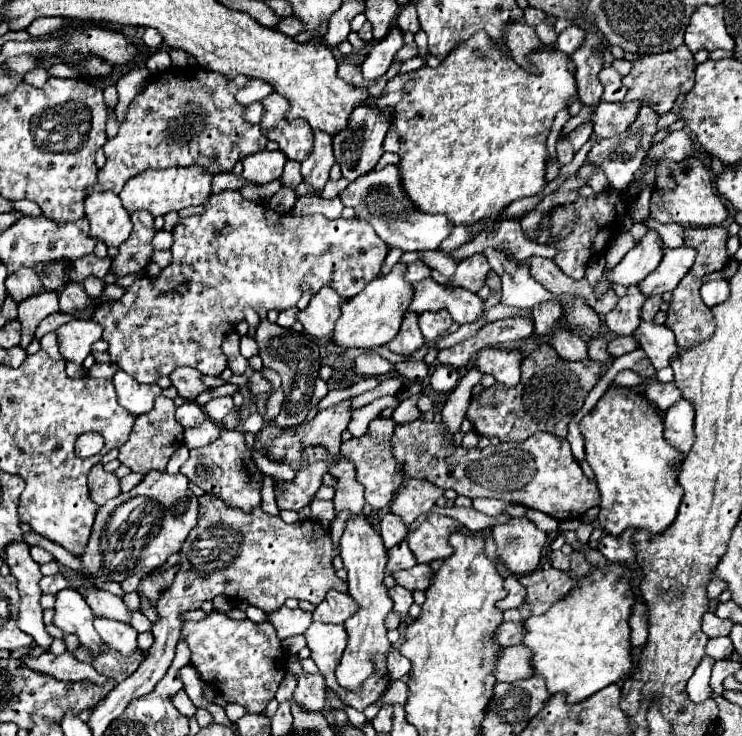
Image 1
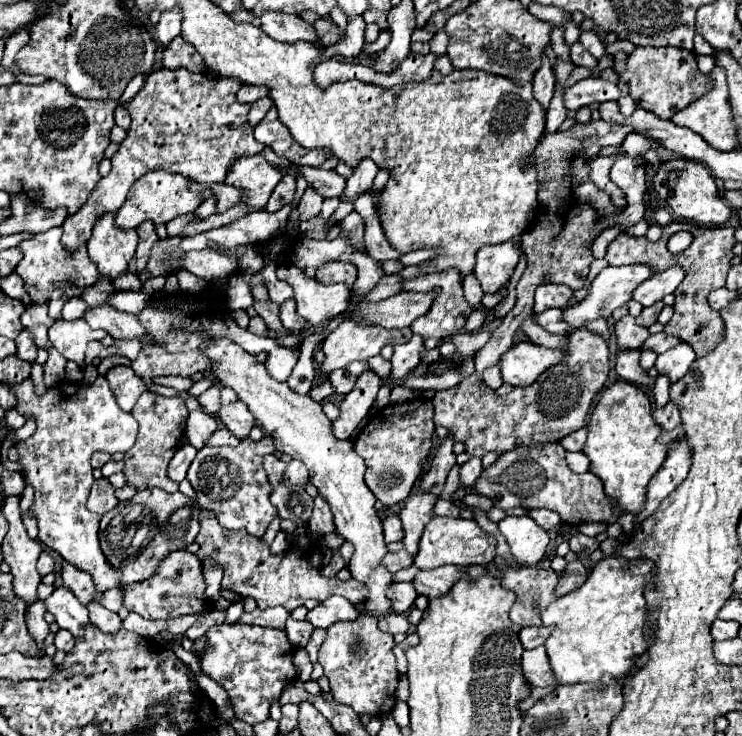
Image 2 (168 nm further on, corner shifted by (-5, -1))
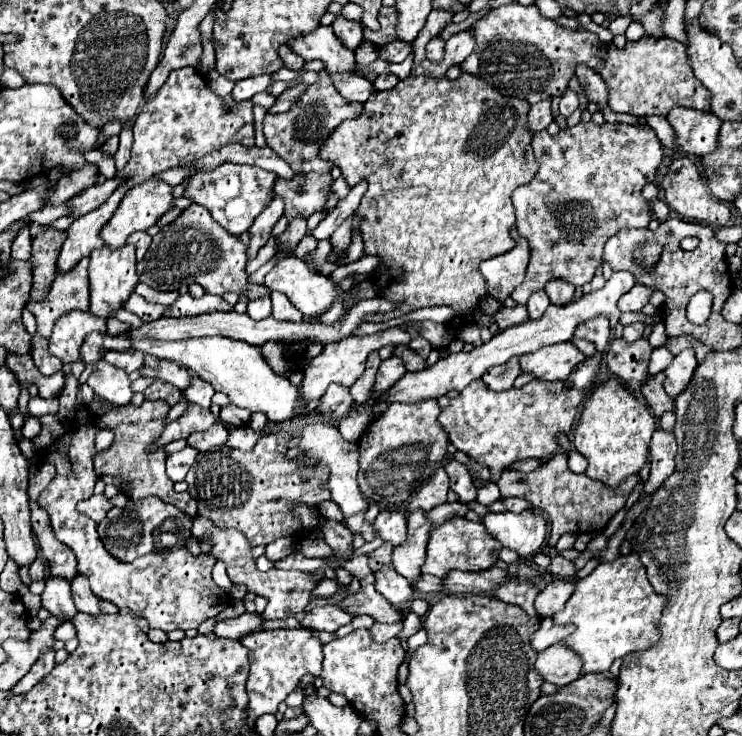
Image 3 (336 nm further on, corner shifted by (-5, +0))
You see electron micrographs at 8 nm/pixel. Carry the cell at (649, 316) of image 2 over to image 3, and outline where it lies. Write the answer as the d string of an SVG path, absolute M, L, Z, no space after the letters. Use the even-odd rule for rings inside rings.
M635 322L635 324L631 324L631 326L625 326L625 330L623 330L625 342L635 342L635 340L639 340L641 334L643 334L643 330L645 330L645 324L641 324L641 322Z

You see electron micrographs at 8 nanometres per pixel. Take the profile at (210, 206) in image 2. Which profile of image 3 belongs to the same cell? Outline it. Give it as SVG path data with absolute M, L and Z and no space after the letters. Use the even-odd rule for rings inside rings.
M191 204L181 216L163 226L161 232L153 238L151 248L147 250L145 258L137 264L139 280L155 290L171 292L179 290L181 286L199 284L207 294L225 294L225 292L241 292L247 288L249 298L259 298L269 292L265 286L255 286L247 282L245 264L247 264L247 246L233 234L229 234L223 226L219 226L205 206Z

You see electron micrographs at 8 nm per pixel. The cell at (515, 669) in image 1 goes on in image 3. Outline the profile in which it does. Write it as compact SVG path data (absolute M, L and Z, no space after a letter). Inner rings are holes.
M555 644L539 654L535 662L539 674L557 686L567 686L569 682L577 680L581 676L581 656L571 650L567 644Z

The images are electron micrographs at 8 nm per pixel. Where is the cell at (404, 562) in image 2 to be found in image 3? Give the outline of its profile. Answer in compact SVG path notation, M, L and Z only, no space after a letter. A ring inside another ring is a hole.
M385 542L385 544L379 546L377 550L369 552L369 568L375 572L375 570L379 570L381 566L389 564L389 562L391 562L391 550L393 550L393 546L389 546L389 544Z

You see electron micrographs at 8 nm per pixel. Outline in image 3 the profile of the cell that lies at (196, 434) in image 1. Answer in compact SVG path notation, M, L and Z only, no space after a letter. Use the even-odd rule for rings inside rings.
M249 426L247 428L233 428L231 434L229 434L229 440L227 440L227 446L247 452L247 450L251 450L257 444L257 440L261 436L263 436L263 432L255 432Z

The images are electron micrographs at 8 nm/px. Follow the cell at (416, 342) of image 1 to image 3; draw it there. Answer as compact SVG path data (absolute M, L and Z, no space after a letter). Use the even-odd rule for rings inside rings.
M391 356L389 360L383 360L381 366L379 366L379 372L377 372L377 380L375 380L373 392L389 390L389 386L393 386L397 380L401 380L405 372L407 370L405 370L403 360L399 356Z

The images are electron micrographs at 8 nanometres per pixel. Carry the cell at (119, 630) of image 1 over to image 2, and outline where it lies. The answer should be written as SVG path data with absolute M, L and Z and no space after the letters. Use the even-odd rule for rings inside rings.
M89 603L89 619L95 627L99 627L103 633L109 633L109 635L115 635L123 629L123 621L117 613L105 609L101 603Z

